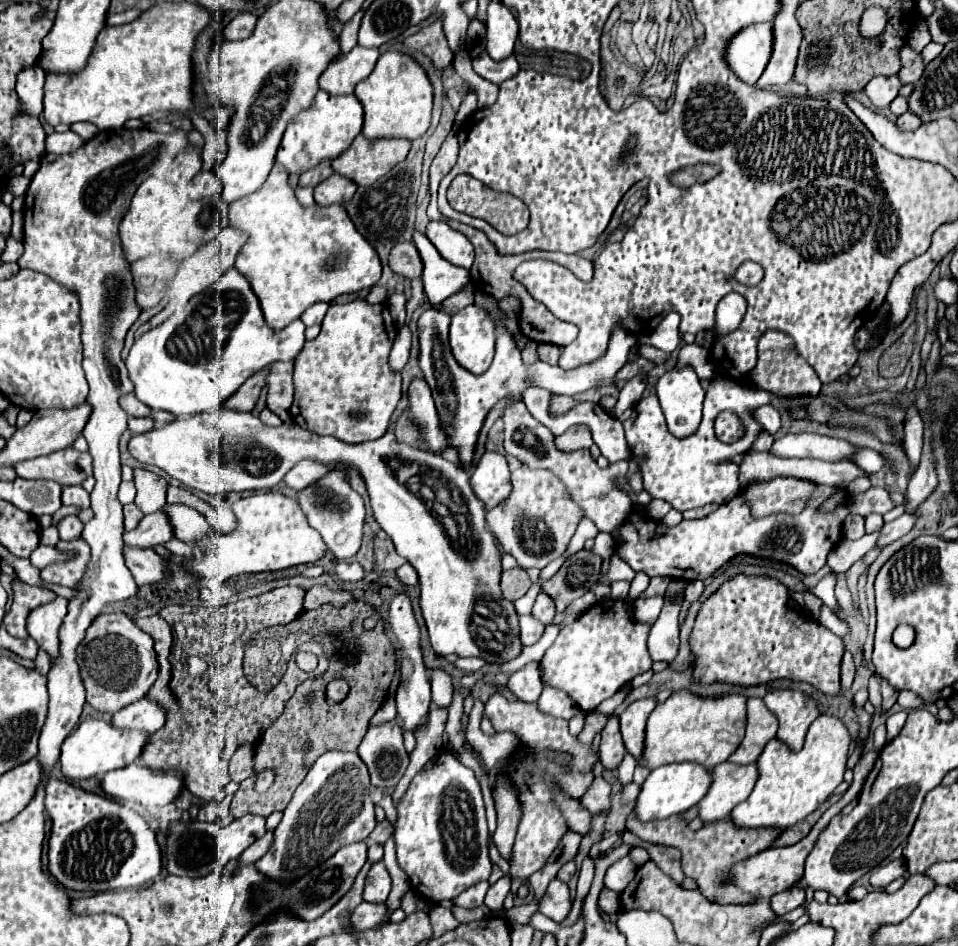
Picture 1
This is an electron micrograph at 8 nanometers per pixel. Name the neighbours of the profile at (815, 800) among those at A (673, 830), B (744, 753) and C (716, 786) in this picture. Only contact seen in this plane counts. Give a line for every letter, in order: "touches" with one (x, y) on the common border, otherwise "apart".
A: touches (751, 829)
B: touches (763, 749)
C: touches (749, 793)

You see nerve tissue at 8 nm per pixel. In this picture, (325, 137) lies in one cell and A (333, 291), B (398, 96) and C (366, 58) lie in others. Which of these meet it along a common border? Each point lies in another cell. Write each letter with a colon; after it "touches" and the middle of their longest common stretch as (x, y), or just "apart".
A: touches (283, 168)
B: touches (362, 111)
C: touches (334, 94)

